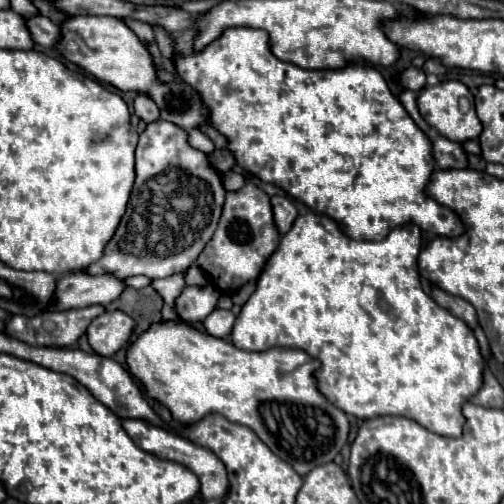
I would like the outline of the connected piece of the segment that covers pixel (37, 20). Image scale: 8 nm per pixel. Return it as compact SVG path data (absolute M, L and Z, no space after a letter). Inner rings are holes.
M38 15L34 19L28 19L26 25L32 33L32 39L42 47L56 47L56 43L60 43L60 39L62 39L60 27L54 25L48 17Z

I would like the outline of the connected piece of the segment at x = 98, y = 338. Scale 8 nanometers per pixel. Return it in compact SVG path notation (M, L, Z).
M106 311L96 317L88 327L88 341L102 357L112 357L118 349L130 343L136 321L122 311Z

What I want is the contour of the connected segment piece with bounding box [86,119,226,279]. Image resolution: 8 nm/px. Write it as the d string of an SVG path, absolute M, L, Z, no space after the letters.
M164 119L148 123L146 129L140 133L140 141L136 147L136 183L128 201L126 215L120 221L112 241L106 245L104 255L96 263L92 263L86 271L114 273L116 277L122 279L134 275L146 275L150 279L158 279L188 269L212 239L218 221L222 217L224 197L226 189L222 185L220 173L210 165L206 153L194 149L188 143L188 133L182 127Z

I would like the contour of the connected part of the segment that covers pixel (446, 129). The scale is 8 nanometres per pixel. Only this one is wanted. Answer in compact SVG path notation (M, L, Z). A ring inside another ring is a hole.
M442 81L436 87L424 87L420 91L418 107L420 107L420 115L424 117L424 121L428 125L432 125L442 137L446 137L450 141L456 141L456 143L466 143L466 141L478 139L480 133L482 133L482 123L476 115L472 99L474 99L474 95L470 93L470 89L464 83L460 83L460 81ZM460 101L462 101L462 109L460 109Z

